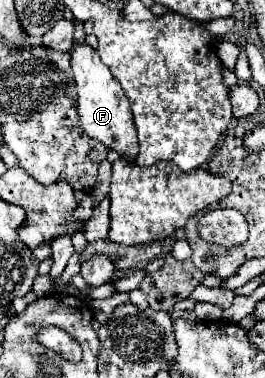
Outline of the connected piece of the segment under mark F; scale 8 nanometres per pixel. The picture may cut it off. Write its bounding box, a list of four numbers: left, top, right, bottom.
[70,44,136,162]

